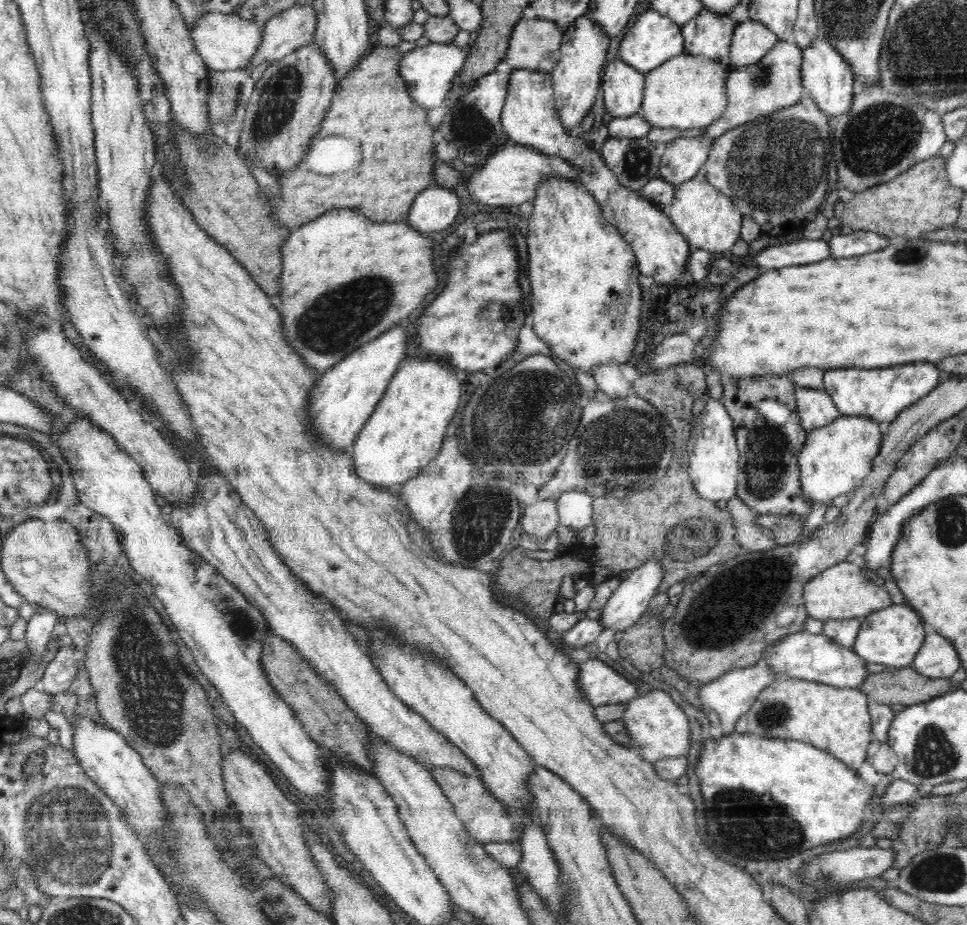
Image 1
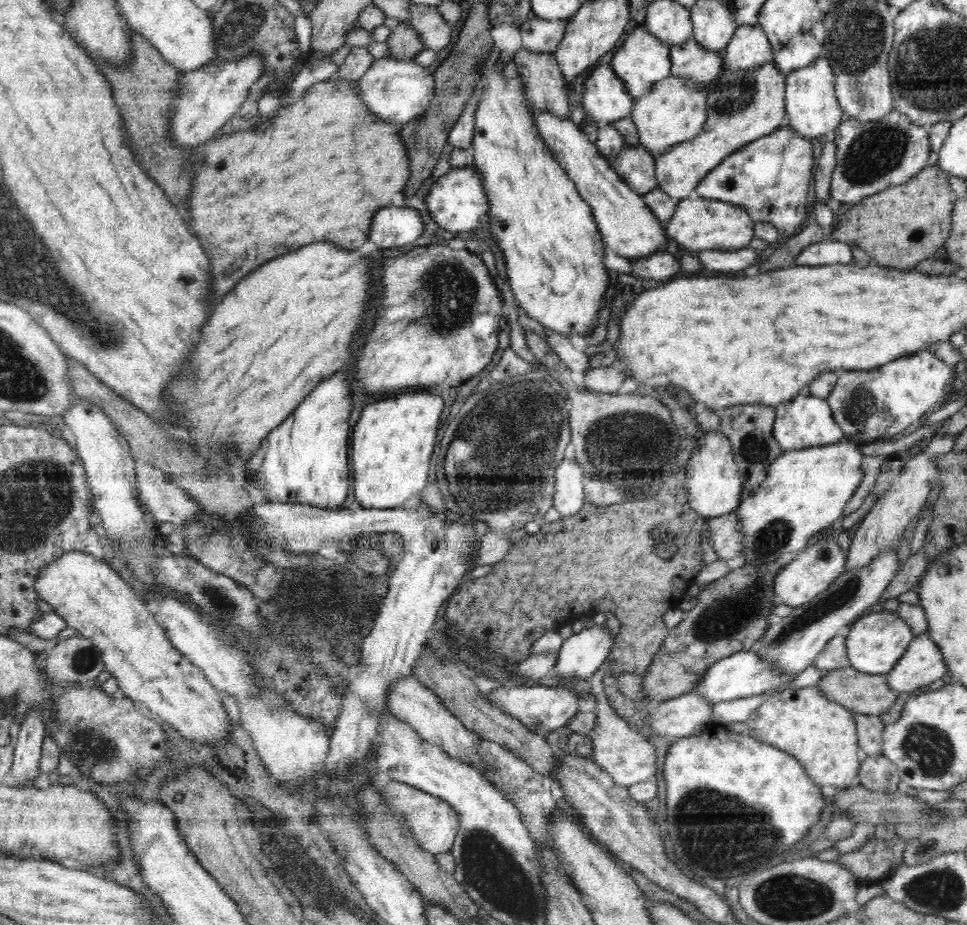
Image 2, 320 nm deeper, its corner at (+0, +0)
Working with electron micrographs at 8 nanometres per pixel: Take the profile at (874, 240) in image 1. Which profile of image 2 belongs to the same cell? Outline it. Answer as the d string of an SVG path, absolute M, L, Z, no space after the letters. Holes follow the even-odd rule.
M832 238L810 244L796 258L798 266L824 266L824 264L848 264L852 260L852 250Z

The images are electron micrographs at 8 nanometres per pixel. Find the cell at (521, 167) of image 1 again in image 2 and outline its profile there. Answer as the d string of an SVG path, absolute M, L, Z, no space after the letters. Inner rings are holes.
M475 166L452 168L445 175L432 180L425 188L424 204L430 218L444 232L466 232L478 226L480 218L488 214L484 183Z

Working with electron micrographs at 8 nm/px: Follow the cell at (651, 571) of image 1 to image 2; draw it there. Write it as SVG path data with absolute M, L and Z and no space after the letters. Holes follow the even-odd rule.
M596 624L572 635L562 643L556 662L549 670L550 676L587 681L608 658L615 638L607 626L602 628Z

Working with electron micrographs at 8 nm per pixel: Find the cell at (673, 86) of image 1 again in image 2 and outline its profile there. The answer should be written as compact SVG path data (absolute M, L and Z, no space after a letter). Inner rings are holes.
M668 76L654 84L648 94L636 100L629 117L634 121L642 147L655 158L674 144L692 140L702 130L707 117L708 87L689 77Z

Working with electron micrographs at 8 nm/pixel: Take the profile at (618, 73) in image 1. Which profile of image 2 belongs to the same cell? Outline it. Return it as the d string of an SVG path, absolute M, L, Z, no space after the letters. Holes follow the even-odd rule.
M610 64L597 65L587 75L581 103L590 121L613 123L628 117L635 102Z

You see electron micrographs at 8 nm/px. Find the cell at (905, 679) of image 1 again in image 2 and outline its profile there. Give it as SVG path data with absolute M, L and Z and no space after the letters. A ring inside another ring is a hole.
M844 667L833 671L825 671L816 686L822 691L826 699L844 706L846 709L860 715L881 715L886 713L896 703L900 693L890 691L885 675L870 675L860 672L856 668Z

